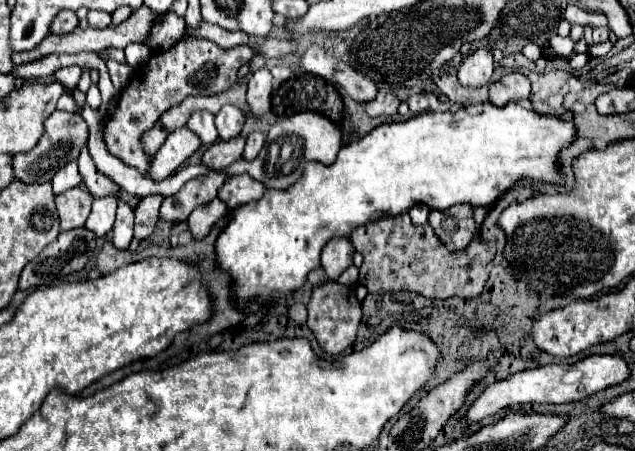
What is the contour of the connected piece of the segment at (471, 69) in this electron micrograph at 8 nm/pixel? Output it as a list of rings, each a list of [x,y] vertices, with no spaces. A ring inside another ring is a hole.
[[[486,48],[476,50],[474,54],[470,54],[458,68],[458,80],[462,86],[466,88],[480,88],[486,86],[492,78],[492,54]]]

